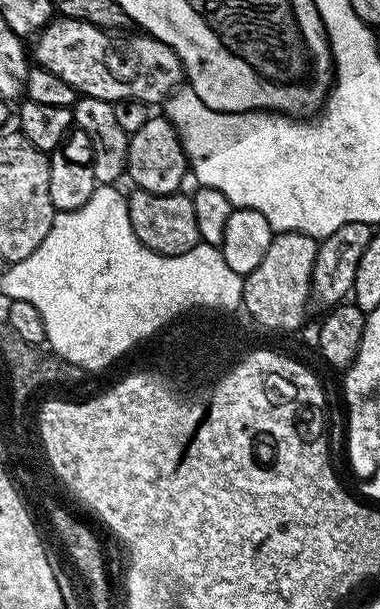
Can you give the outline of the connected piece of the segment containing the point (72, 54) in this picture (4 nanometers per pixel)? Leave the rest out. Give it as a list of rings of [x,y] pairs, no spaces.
[[[56,16],[39,34],[35,35],[36,47],[33,50],[31,47],[30,54],[35,65],[45,66],[50,72],[54,72],[54,76],[62,76],[62,80],[66,80],[66,84],[70,84],[70,88],[74,88],[77,95],[106,100],[113,104],[118,102],[163,103],[168,95],[185,81],[184,66],[178,55],[166,44],[162,44],[162,40],[153,38],[147,32],[132,33],[103,30],[89,22]]]

